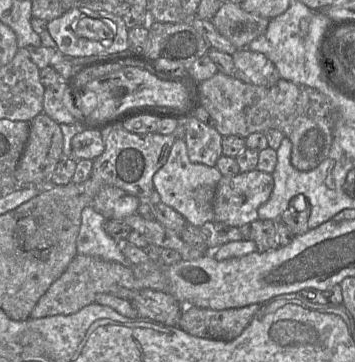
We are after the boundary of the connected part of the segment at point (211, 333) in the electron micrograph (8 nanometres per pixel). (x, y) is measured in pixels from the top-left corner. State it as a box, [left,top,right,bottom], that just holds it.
[178,304,261,340]

